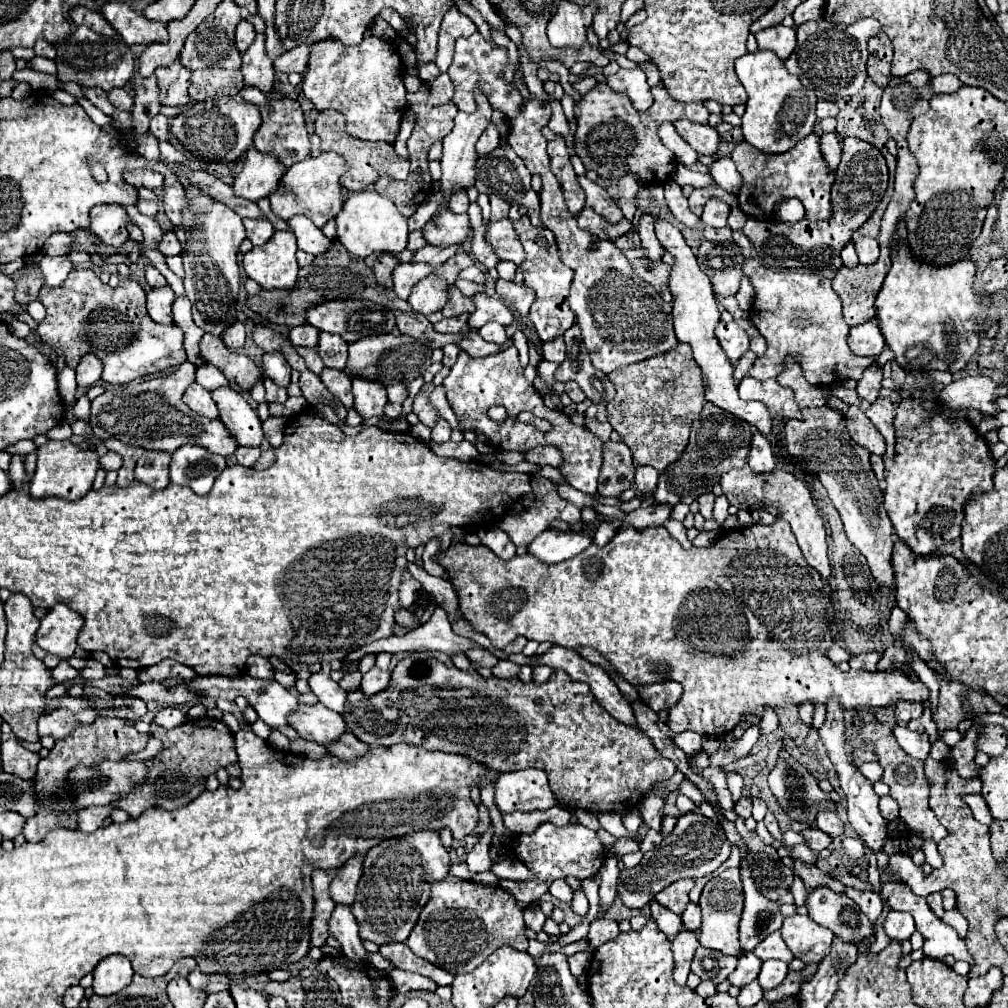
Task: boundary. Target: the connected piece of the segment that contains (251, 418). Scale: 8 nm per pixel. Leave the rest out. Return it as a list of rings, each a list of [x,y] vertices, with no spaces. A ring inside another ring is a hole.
[[[219,387],[211,391],[219,407],[219,419],[243,447],[257,447],[263,441],[261,419],[255,409],[233,387]]]

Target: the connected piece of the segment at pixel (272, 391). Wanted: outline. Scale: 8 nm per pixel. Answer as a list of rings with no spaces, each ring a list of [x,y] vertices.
[[[265,379],[265,391],[267,391],[267,395],[265,395],[267,403],[285,403],[289,397],[287,389],[275,385],[271,379]]]

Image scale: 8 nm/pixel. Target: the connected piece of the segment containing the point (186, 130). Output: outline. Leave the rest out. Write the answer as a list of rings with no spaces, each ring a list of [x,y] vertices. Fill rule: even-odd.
[[[235,95],[235,97],[219,97],[193,103],[189,109],[181,111],[171,121],[171,133],[191,155],[195,155],[205,163],[211,161],[233,163],[253,145],[253,135],[259,129],[259,125],[261,125],[259,109],[247,103],[241,95]]]

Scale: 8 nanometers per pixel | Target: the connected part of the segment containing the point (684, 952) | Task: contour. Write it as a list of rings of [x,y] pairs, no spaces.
[[[681,931],[681,933],[677,933],[677,937],[671,941],[671,951],[673,951],[673,955],[675,955],[673,977],[675,977],[677,985],[685,985],[685,983],[687,983],[691,957],[695,955],[695,949],[697,949],[697,947],[699,947],[699,941],[697,941],[697,933],[693,933],[693,931]]]

